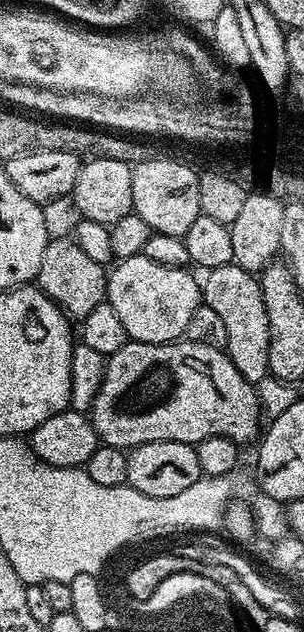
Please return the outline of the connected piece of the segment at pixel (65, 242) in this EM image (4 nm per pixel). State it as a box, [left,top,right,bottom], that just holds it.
[36,237,107,321]

